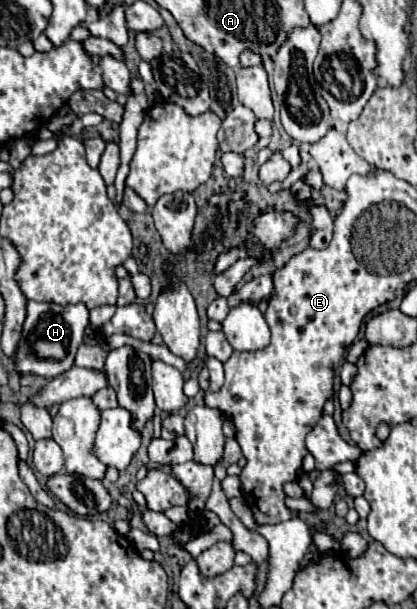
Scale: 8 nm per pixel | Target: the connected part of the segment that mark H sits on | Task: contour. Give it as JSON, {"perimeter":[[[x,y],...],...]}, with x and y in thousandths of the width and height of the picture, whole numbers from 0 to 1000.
{"perimeter":[[[67,496],[67,519],[53,542],[53,562],[38,581],[38,611],[53,617],[86,614],[134,621],[149,611],[177,601],[177,585],[197,565],[201,542],[211,535],[206,502],[139,502],[139,499],[96,499]]]}

